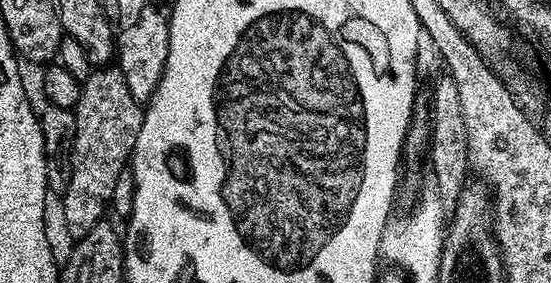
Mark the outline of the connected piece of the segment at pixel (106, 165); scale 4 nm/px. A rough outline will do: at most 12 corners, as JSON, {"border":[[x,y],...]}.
{"border":[[116,66],[74,109],[66,228],[80,240],[132,159],[144,108]]}

